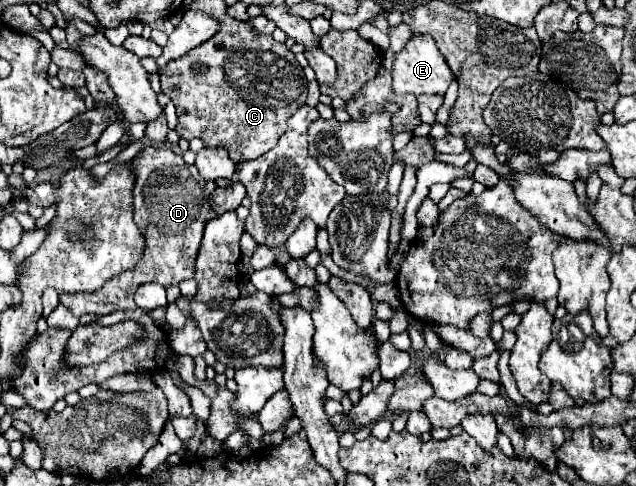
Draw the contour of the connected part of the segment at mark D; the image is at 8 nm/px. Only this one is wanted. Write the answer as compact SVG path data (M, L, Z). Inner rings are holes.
M146 146L133 159L135 160L132 160L132 171L136 176L132 191L134 223L138 225L146 241L144 255L136 267L112 277L94 293L60 293L60 303L68 311L76 313L76 317L84 313L106 315L116 309L134 309L134 293L140 285L158 281L160 285L170 287L178 285L184 279L190 279L194 275L194 265L202 243L204 227L208 219L218 217L218 213L210 205L206 181L198 175L198 169L194 165L184 163L182 155L174 153L172 149L168 151L164 147ZM137 156L140 159L136 159Z

